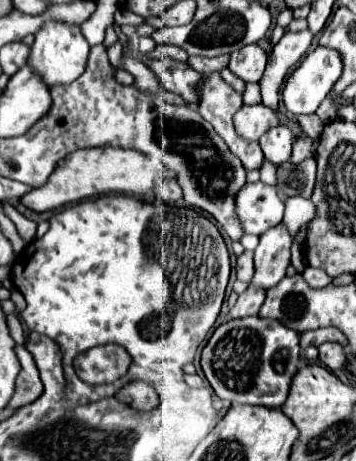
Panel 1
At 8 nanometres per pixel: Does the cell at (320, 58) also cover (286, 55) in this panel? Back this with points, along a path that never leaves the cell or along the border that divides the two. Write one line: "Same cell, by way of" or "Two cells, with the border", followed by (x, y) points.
Two cells, with the border (281, 98), (281, 89), (287, 75), (310, 51)

